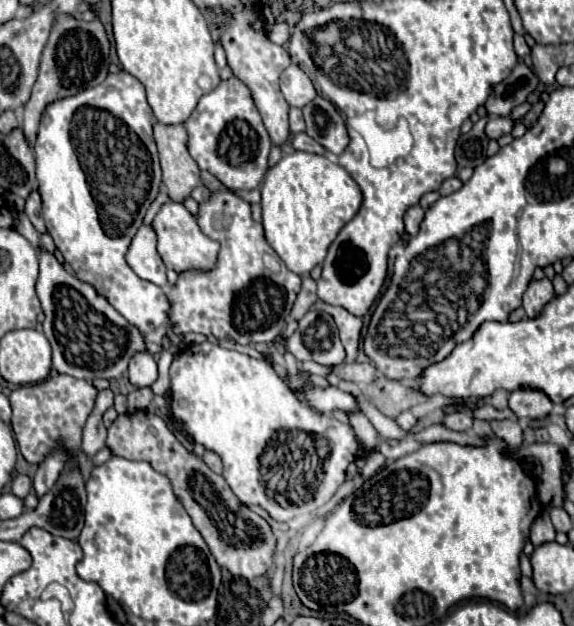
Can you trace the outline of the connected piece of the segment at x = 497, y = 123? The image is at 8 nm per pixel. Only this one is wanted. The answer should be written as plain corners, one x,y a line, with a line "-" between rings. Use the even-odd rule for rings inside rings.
491,117
491,119
487,121
487,125
485,125
485,135
491,137
491,139
499,139
501,135
511,133
513,123
515,123
515,121
509,119
509,117

